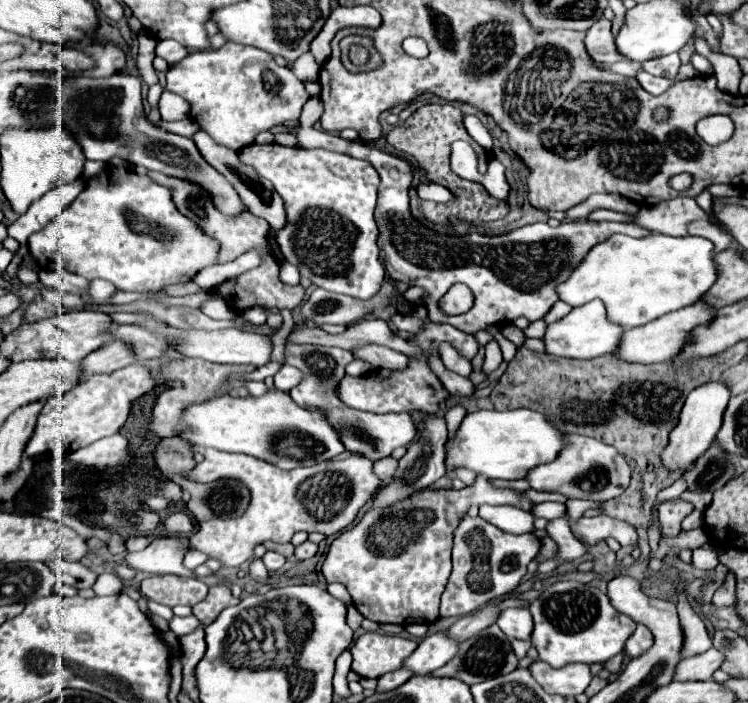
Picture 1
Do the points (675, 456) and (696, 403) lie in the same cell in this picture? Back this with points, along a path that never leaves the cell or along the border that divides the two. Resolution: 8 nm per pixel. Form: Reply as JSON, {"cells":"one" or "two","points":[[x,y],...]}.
{"cells":"one","points":[[690,430]]}

